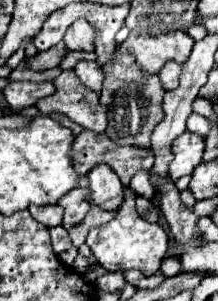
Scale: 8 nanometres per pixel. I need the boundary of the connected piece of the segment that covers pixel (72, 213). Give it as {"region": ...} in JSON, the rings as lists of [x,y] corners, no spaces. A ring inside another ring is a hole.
{"region":[[[75,188],[69,190],[63,198],[59,198],[59,206],[65,208],[65,216],[63,216],[63,228],[71,228],[75,224],[79,224],[85,214],[89,212],[89,188]]]}

